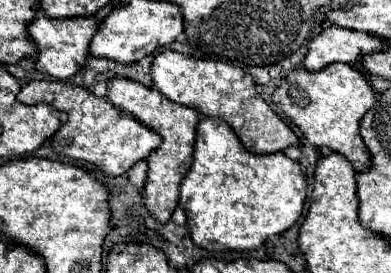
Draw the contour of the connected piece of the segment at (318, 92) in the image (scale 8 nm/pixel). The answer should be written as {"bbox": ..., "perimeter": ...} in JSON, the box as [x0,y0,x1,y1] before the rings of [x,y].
{"bbox":[271,62,375,172],"perimeter":[[[337,62],[319,72],[307,72],[305,68],[293,70],[283,78],[281,86],[275,88],[271,100],[313,146],[327,146],[345,156],[353,164],[355,172],[365,172],[369,168],[371,156],[359,136],[359,120],[375,104],[375,92],[367,84],[367,78],[351,64]]]}

